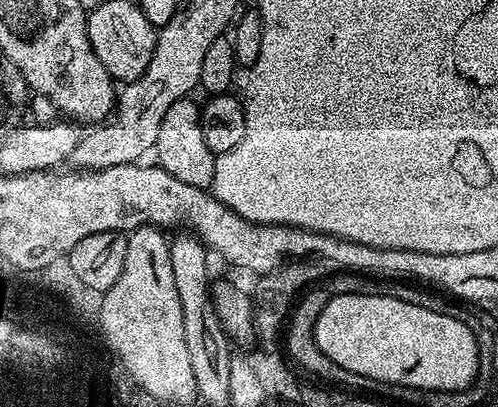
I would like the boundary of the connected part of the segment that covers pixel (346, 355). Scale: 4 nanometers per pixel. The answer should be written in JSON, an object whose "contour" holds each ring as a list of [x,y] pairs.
{"contour":[[[386,294],[332,295],[323,312],[319,312],[313,339],[323,356],[331,356],[339,368],[347,368],[347,372],[355,372],[360,378],[411,390],[466,390],[478,381],[477,366],[482,365],[477,338],[461,318],[452,318],[441,310],[419,308],[414,302]]]}

